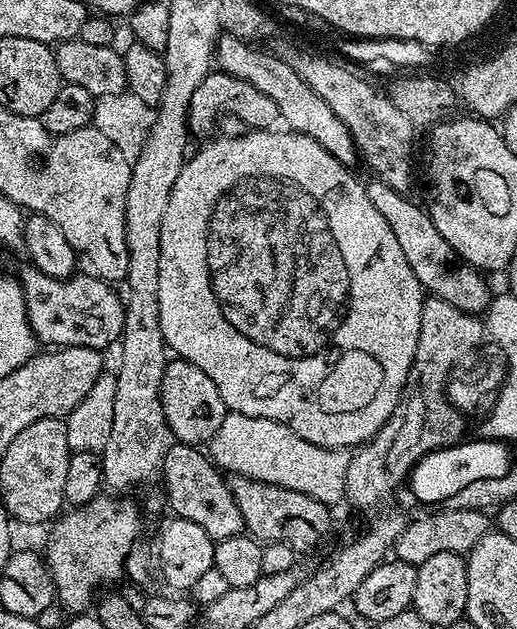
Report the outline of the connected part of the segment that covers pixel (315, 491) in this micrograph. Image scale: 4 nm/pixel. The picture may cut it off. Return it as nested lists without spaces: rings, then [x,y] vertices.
[[[227,413],[224,424],[220,424],[208,444],[208,454],[214,465],[223,471],[232,470],[230,472],[236,476],[304,492],[304,496],[312,496],[312,500],[320,500],[325,506],[333,507],[334,502],[341,503],[346,496],[351,451],[329,450],[312,444],[276,420]]]

